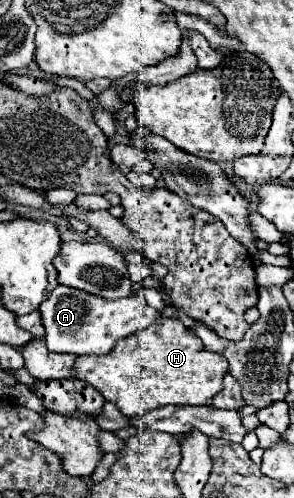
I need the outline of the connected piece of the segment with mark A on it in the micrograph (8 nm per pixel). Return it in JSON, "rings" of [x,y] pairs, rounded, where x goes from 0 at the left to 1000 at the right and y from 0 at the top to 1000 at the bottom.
{"rings":[[[207,570],[160,594],[160,602],[139,606],[133,627],[146,635],[160,699],[173,707],[255,711],[255,715],[364,711],[384,703],[398,683],[548,647],[548,631],[493,606],[486,590],[446,590],[432,598],[364,602]]]}

